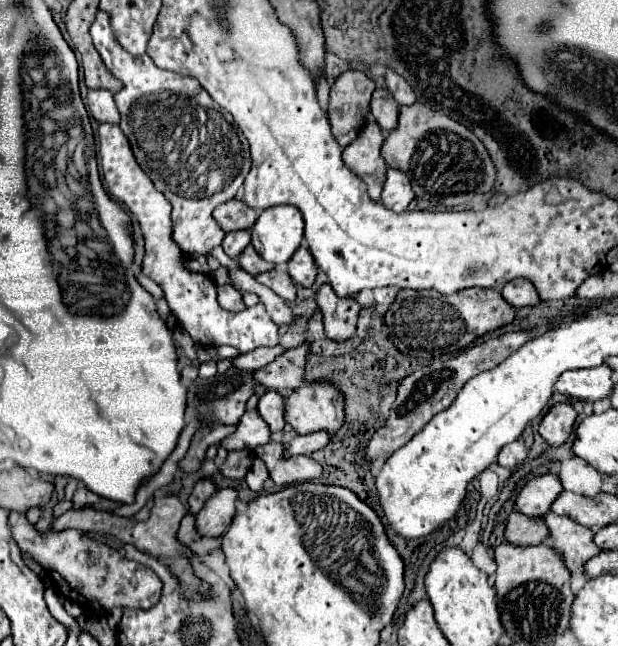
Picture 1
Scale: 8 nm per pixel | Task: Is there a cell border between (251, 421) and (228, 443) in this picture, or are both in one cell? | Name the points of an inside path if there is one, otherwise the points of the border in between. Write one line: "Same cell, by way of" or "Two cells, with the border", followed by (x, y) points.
Same cell, by way of (244, 434)

